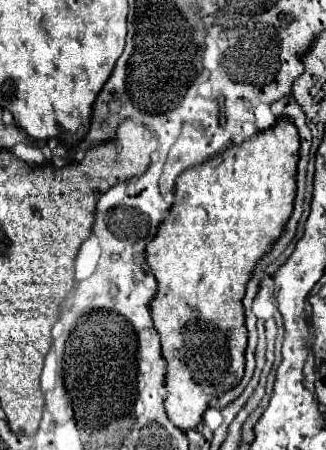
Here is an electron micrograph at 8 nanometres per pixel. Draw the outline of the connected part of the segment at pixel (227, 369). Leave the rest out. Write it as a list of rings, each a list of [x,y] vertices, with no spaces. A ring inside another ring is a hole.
[[[283,117],[277,119],[271,129],[259,131],[239,145],[233,143],[219,155],[185,169],[175,181],[175,203],[169,209],[169,217],[159,225],[157,235],[145,247],[147,263],[157,279],[151,317],[167,361],[165,409],[167,417],[181,431],[195,429],[209,407],[211,397],[223,395],[243,377],[247,329],[241,299],[253,267],[281,235],[281,229],[293,211],[297,161],[299,133],[291,119]]]

